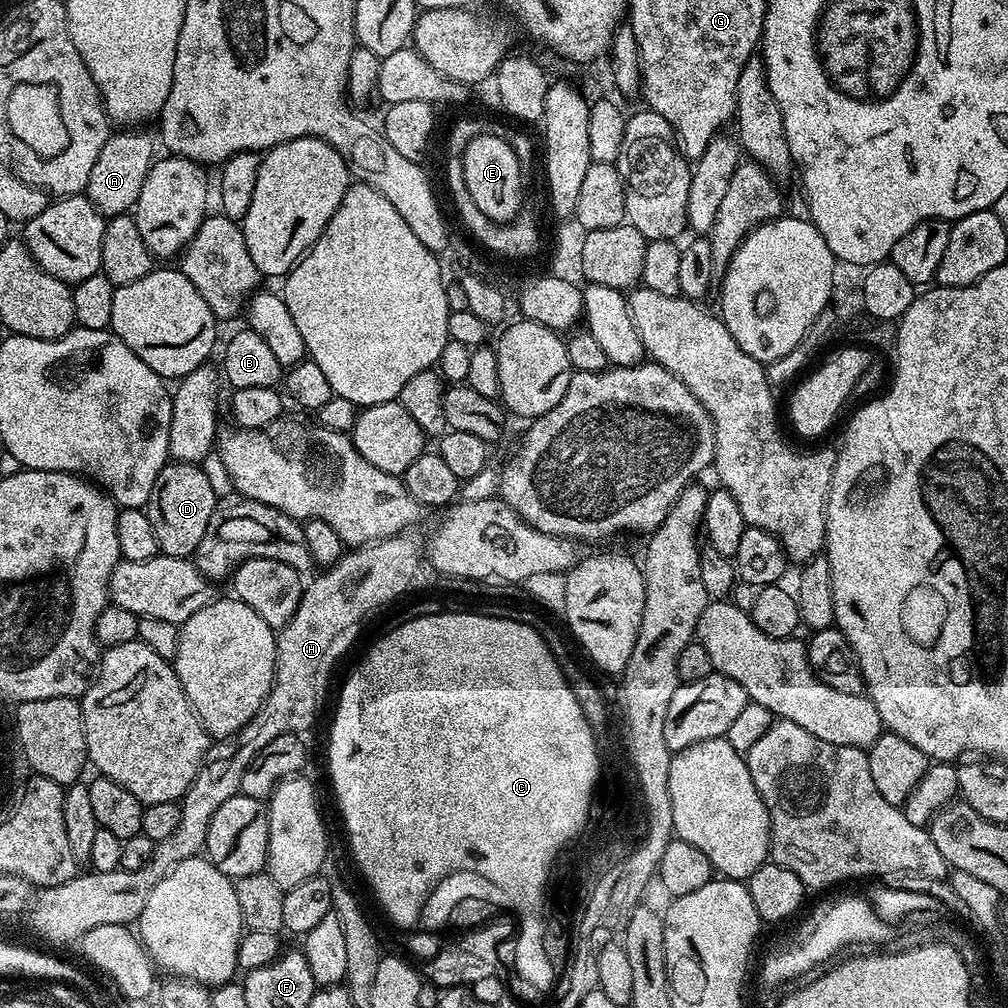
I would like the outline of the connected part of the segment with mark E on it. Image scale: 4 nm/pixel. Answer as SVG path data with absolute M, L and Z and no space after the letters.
M493 133L480 134L469 142L462 156L462 174L464 190L471 207L482 210L488 220L500 225L519 214L520 207L524 204L525 173L514 150L501 136Z

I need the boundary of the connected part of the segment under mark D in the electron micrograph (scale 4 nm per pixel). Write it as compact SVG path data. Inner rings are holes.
M172 460L165 464L156 479L156 490L146 505L150 526L154 526L154 538L165 556L191 557L210 518L214 514L218 497L210 490L210 481L206 479L203 467L199 463L187 464L182 460Z

